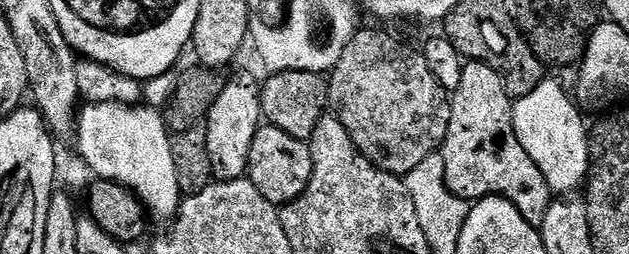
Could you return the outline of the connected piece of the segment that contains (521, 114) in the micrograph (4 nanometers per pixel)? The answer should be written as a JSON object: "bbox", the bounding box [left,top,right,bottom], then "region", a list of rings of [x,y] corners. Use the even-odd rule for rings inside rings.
{"bbox":[514,77,590,193],"region":[[[550,77],[543,78],[540,85],[536,85],[536,89],[532,89],[532,93],[528,93],[523,99],[514,103],[514,132],[520,141],[520,145],[524,145],[524,149],[528,153],[528,157],[532,157],[532,161],[536,163],[536,169],[540,169],[540,173],[544,177],[546,184],[550,186],[551,192],[570,191],[566,193],[574,193],[574,190],[581,188],[585,184],[590,173],[590,144],[588,142],[588,123],[585,123],[583,112],[580,110],[577,102]]]}

